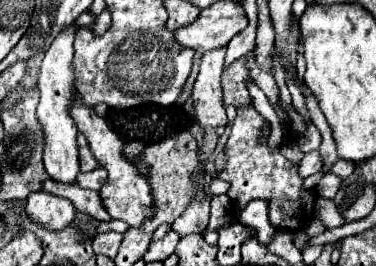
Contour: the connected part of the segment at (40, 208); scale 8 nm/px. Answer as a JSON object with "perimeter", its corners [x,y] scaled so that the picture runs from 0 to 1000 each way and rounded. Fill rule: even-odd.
{"perimeter":[[[82,722],[66,789],[98,842],[114,842],[130,865],[162,865],[199,820],[199,774],[189,752],[136,737],[130,722]]]}

